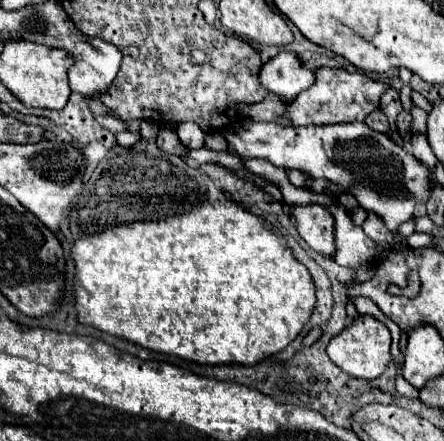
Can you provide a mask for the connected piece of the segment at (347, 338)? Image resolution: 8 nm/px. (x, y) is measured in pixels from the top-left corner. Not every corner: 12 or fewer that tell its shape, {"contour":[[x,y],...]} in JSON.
{"contour":[[358,315],[328,343],[348,375],[376,379],[390,363],[390,331]]}

